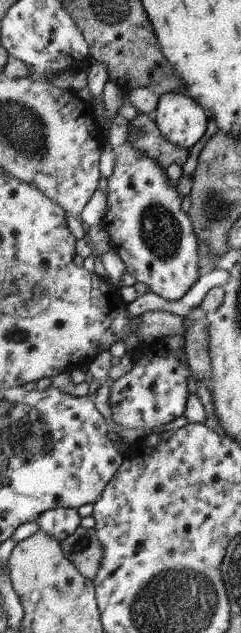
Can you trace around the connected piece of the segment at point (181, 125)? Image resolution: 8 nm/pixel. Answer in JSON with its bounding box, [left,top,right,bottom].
[152,92,207,150]

